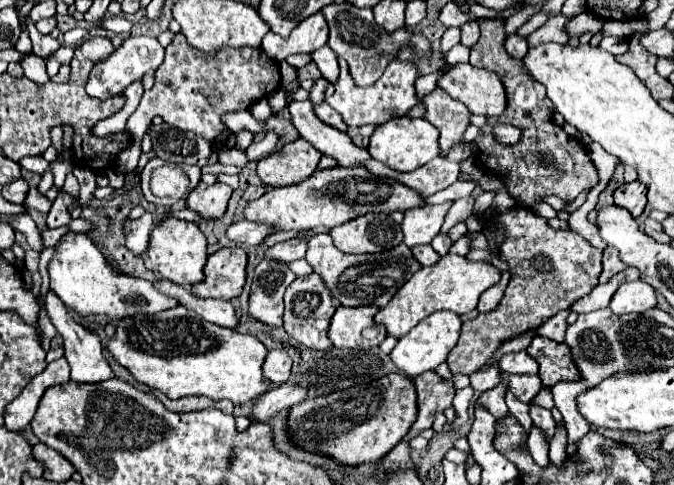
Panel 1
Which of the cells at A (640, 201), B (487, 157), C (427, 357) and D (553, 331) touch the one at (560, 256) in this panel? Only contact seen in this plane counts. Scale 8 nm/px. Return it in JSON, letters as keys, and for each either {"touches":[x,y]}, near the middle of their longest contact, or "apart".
{"A":"apart","B":{"touches":[524,206]},"C":{"touches":[456,343]},"D":{"touches":[551,317]}}

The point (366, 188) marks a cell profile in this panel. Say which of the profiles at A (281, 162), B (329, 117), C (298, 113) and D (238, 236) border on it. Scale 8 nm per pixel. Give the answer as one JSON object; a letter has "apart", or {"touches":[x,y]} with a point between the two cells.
{"A":{"touches":[294,183]},"B":"apart","C":{"touches":[348,166]},"D":{"touches":[262,222]}}

